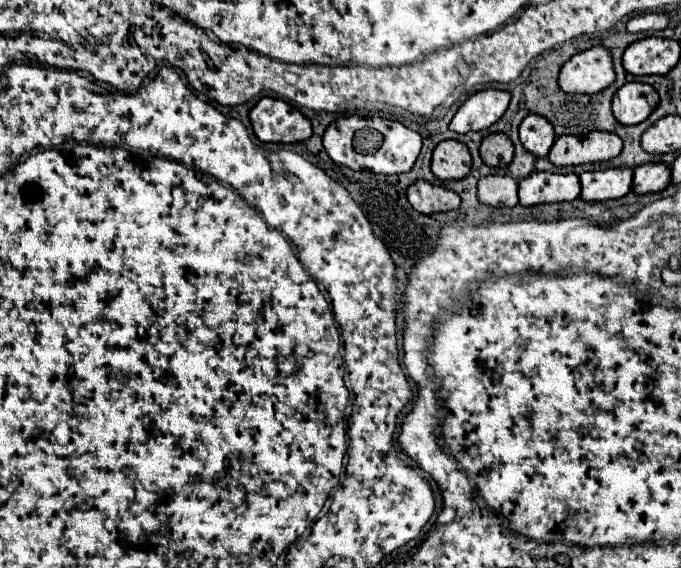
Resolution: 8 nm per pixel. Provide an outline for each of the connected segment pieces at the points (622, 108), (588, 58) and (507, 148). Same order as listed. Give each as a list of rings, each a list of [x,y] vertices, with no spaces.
[[[628,82],[614,94],[612,112],[620,124],[638,124],[652,114],[658,100],[658,92],[650,84]]]
[[[592,46],[572,56],[560,72],[560,88],[576,94],[596,94],[614,82],[610,50]]]
[[[502,132],[488,134],[480,144],[480,156],[486,166],[508,166],[512,154],[514,154],[512,140]]]

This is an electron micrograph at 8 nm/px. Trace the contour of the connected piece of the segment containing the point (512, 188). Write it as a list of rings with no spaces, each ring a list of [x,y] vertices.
[[[490,174],[478,180],[478,198],[488,206],[516,206],[518,204],[518,180],[514,176]]]

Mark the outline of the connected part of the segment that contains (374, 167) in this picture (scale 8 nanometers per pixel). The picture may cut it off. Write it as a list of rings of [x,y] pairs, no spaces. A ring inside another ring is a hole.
[[[344,116],[334,120],[324,136],[324,148],[328,152],[328,156],[342,166],[348,166],[352,170],[372,170],[376,174],[400,174],[400,172],[408,172],[418,154],[420,154],[420,146],[422,146],[422,138],[418,132],[406,128],[404,124],[396,122],[396,120],[388,120],[388,118],[380,118],[380,116],[372,116],[372,118],[362,118],[362,116]]]

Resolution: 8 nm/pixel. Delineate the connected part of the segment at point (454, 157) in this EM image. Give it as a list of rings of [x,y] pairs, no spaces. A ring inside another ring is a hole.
[[[444,140],[434,148],[432,172],[440,180],[460,180],[470,172],[470,152],[458,140]]]

